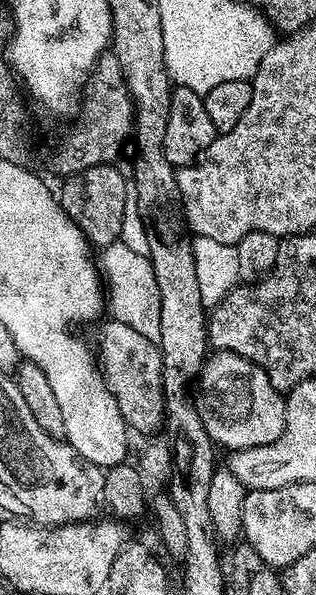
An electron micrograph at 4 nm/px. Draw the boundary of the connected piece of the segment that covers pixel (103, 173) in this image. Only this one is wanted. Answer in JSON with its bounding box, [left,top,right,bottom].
[60,164,128,249]

